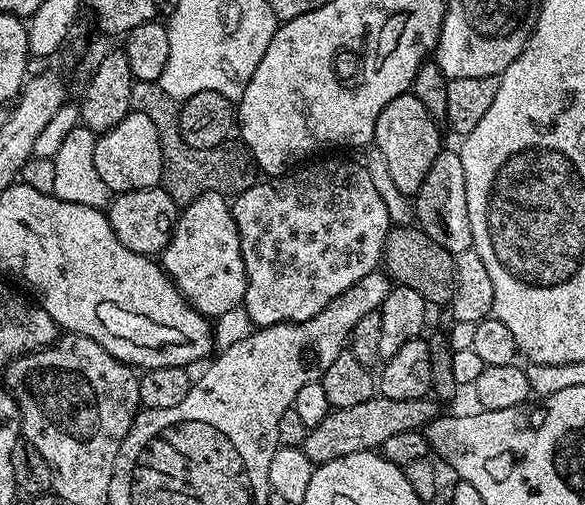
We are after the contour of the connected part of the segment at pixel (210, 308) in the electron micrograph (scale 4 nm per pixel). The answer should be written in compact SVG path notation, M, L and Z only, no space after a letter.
M207 192L189 202L178 213L171 240L161 253L161 263L182 296L203 316L214 318L240 307L247 289L247 275L228 197Z

